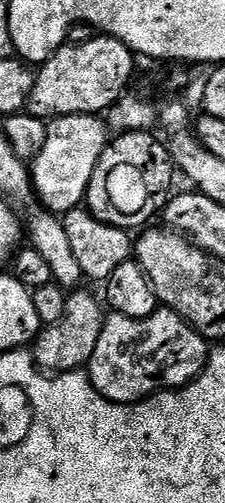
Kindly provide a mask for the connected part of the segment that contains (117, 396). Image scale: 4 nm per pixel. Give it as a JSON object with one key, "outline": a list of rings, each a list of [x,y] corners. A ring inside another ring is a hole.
{"outline":[[[160,306],[149,318],[125,318],[125,314],[106,313],[97,350],[86,366],[95,389],[115,404],[138,404],[164,390],[186,388],[207,367],[209,344],[203,334],[181,314]]]}

